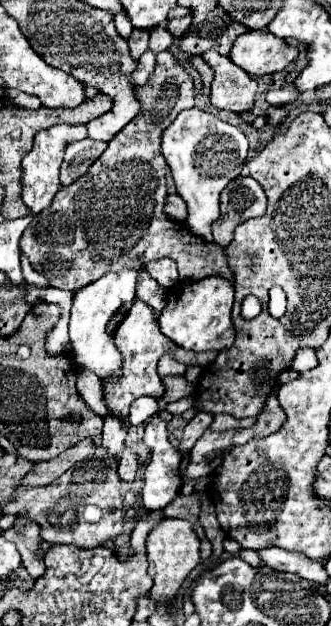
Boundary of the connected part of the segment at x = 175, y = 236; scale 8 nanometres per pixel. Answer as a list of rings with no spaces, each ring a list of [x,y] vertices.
[[[165,50],[157,54],[151,80],[143,86],[135,86],[135,96],[141,104],[141,112],[129,126],[109,140],[107,150],[83,176],[69,186],[61,186],[53,204],[31,220],[21,238],[21,252],[53,288],[71,292],[99,280],[105,272],[133,268],[139,272],[135,300],[147,302],[155,318],[159,318],[167,295],[147,274],[147,262],[157,258],[175,260],[181,280],[223,276],[233,282],[233,270],[227,266],[225,250],[221,246],[203,242],[193,236],[183,222],[169,220],[163,214],[167,198],[167,162],[161,154],[161,134],[181,110],[195,106],[193,80]]]

